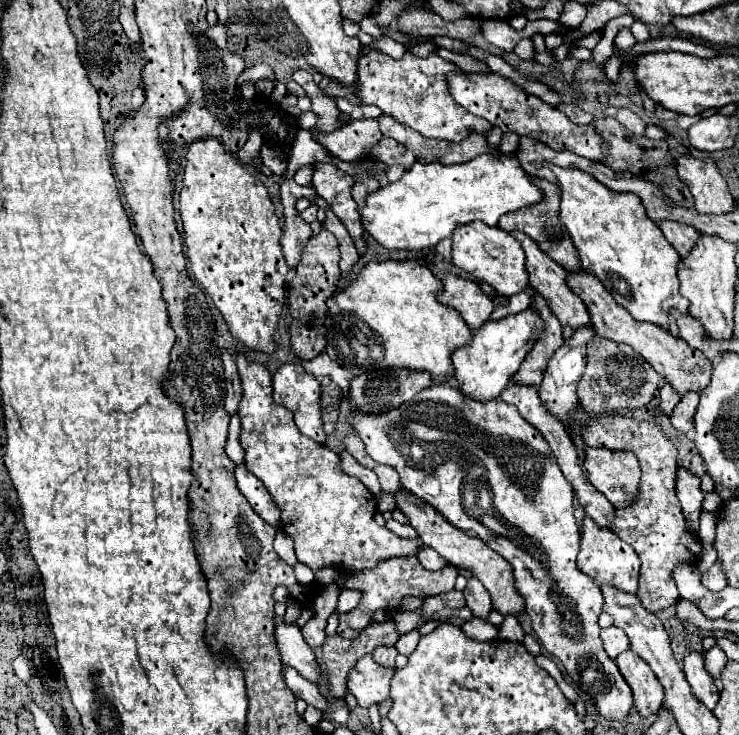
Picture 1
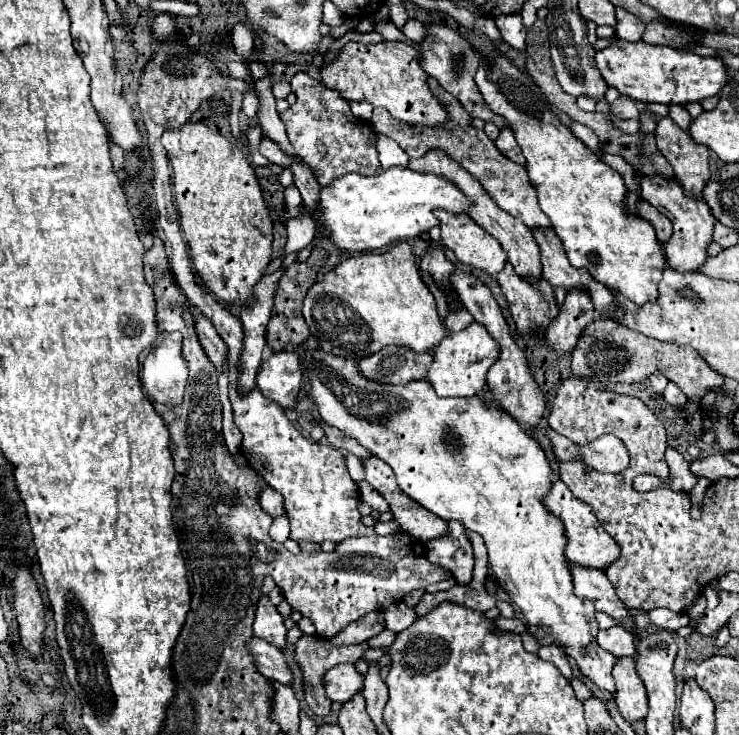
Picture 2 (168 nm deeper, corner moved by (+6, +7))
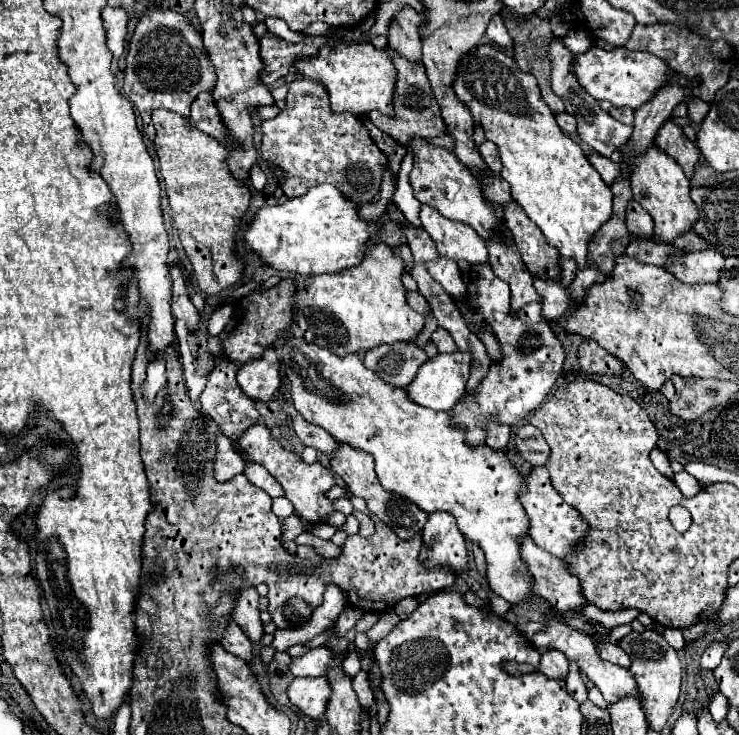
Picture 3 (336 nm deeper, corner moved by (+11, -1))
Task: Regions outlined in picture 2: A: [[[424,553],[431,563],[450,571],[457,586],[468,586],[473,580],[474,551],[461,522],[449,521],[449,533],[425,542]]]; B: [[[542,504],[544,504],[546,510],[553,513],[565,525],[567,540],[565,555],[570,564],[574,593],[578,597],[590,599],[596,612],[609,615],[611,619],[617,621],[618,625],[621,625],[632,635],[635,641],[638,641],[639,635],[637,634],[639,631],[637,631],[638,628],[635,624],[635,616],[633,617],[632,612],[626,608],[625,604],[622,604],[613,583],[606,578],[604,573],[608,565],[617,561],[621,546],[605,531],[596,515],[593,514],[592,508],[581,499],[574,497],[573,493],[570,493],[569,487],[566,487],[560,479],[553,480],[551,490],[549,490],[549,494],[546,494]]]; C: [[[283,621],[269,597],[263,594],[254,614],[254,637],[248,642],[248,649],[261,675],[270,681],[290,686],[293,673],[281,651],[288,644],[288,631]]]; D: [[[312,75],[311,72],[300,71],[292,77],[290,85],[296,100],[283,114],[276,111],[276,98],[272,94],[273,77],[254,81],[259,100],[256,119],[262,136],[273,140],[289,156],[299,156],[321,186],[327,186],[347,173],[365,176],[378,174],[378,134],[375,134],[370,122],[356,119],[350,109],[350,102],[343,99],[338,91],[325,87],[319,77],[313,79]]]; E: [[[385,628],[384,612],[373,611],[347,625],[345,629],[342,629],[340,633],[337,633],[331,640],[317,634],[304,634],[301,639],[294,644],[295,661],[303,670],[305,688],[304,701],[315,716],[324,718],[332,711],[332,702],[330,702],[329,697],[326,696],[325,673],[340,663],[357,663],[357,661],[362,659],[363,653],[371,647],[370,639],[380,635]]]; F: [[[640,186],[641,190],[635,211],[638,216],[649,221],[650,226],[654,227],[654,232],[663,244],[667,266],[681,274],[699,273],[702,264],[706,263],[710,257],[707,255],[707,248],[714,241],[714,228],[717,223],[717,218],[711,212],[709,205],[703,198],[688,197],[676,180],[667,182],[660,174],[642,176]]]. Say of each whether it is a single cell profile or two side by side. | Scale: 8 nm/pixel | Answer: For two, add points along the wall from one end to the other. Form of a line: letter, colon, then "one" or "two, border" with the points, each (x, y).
A: one
B: two, border (570, 564), (599, 568), (603, 572)
C: two, border (254, 637), (257, 636), (263, 640), (270, 641), (280, 649)
D: two, border (280, 114), (280, 119), (285, 128), (285, 135), (296, 155)
E: two, border (369, 640), (339, 645), (330, 642)
F: two, border (639, 199), (646, 200), (669, 219), (672, 225), (672, 234), (663, 244)

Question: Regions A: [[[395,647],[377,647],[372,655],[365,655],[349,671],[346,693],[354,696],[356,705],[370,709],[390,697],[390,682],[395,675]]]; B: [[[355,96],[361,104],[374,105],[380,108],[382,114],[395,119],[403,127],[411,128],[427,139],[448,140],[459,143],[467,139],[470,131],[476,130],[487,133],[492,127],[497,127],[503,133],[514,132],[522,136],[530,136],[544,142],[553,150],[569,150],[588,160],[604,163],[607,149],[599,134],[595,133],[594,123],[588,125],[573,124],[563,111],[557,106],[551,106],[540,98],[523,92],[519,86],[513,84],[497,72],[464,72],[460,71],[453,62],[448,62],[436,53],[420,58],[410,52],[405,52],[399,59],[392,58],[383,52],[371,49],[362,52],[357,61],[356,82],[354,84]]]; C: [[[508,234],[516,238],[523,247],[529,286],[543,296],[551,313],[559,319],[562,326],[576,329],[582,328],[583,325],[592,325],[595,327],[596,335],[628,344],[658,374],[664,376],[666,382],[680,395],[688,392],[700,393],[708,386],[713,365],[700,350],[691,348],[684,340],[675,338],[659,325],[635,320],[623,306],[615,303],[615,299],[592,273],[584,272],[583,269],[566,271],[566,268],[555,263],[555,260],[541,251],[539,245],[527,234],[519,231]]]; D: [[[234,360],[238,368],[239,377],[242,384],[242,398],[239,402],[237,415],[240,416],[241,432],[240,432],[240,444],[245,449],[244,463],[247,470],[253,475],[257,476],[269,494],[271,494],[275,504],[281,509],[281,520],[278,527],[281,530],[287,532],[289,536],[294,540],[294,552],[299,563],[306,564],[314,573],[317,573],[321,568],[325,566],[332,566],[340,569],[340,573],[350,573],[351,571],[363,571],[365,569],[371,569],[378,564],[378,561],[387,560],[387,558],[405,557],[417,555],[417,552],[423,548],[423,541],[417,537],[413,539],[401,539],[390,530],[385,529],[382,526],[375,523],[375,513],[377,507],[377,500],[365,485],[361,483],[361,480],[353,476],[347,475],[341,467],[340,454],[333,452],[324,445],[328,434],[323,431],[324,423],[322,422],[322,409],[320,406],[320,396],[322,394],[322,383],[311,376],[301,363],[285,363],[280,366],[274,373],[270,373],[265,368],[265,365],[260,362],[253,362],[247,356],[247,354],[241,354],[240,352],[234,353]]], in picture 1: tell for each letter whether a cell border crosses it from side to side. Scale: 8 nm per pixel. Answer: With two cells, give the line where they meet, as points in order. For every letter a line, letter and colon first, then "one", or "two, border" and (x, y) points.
A: two, border (372, 655), (371, 657), (381, 666), (393, 668)
B: two, border (456, 68), (443, 77), (450, 96), (471, 113), (483, 117), (491, 127)
C: two, border (567, 271), (564, 282), (582, 302), (592, 324)
D: two, border (272, 373), (272, 399), (291, 413), (291, 419), (302, 433), (323, 443)

